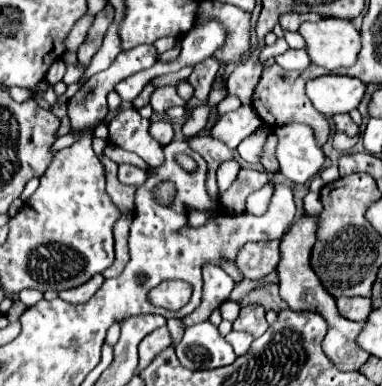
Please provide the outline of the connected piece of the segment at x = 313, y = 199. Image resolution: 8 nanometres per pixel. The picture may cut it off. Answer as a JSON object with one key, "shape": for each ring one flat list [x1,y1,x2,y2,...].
{"shape":[[307,193,305,197,305,215,307,217,319,217,319,213,323,211,323,205,319,201,319,195,317,193]]}

